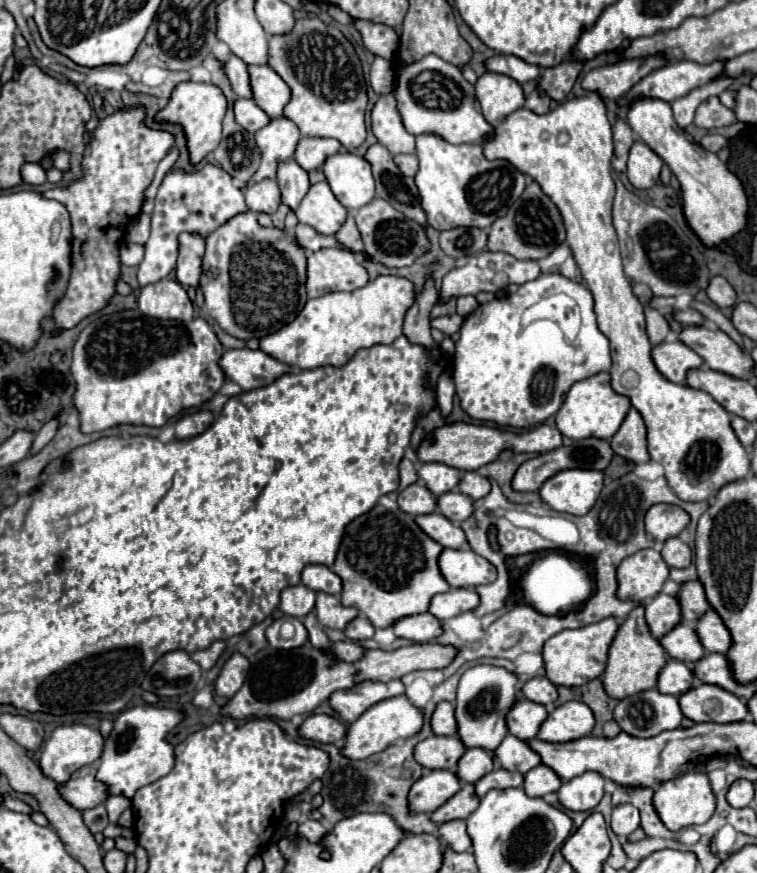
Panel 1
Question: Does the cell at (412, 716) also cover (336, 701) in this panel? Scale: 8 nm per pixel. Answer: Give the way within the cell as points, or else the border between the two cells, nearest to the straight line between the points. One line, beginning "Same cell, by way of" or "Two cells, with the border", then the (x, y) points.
Two cells, with the border (348, 724), (357, 721), (367, 709), (376, 705), (379, 701), (404, 694)

